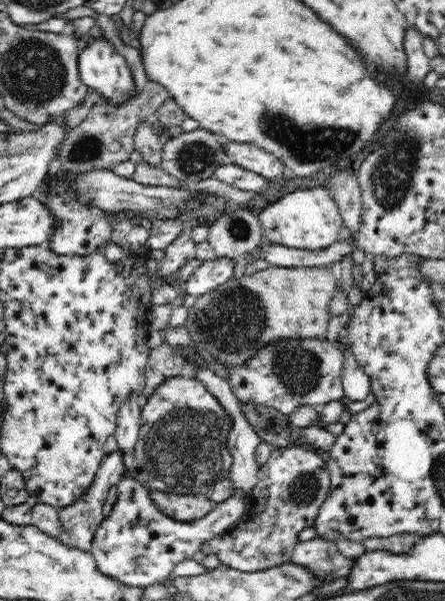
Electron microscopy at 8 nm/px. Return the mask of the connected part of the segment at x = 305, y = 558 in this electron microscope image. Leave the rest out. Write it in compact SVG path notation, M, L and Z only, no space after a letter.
M317 537L295 544L290 562L309 569L328 582L340 577L349 578L354 571L354 561L343 557L335 542Z

